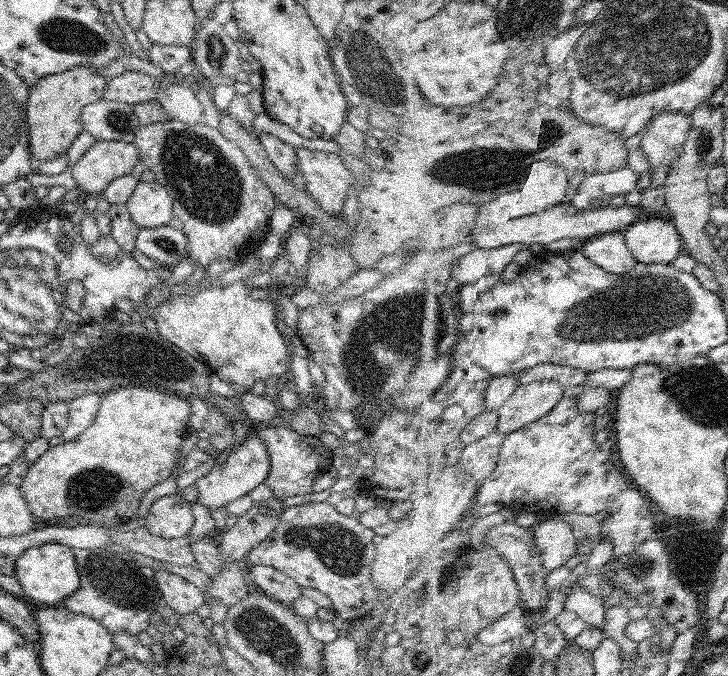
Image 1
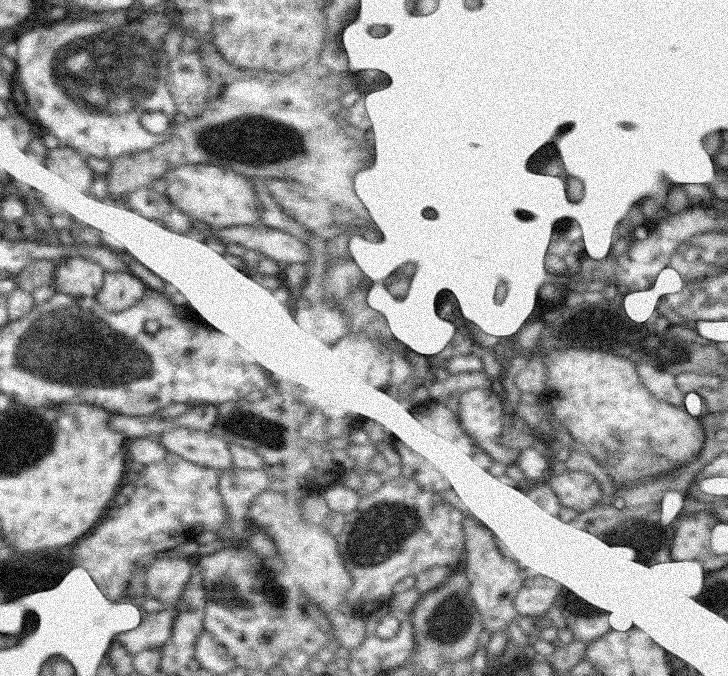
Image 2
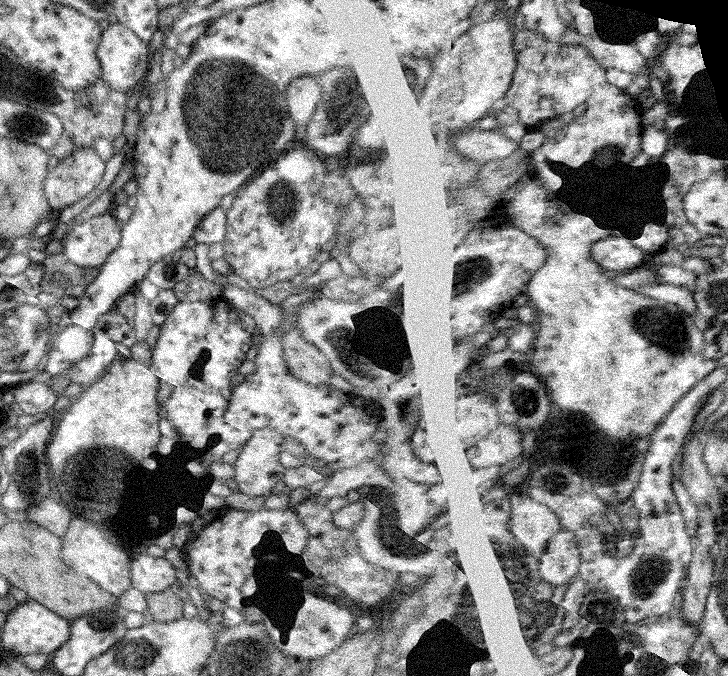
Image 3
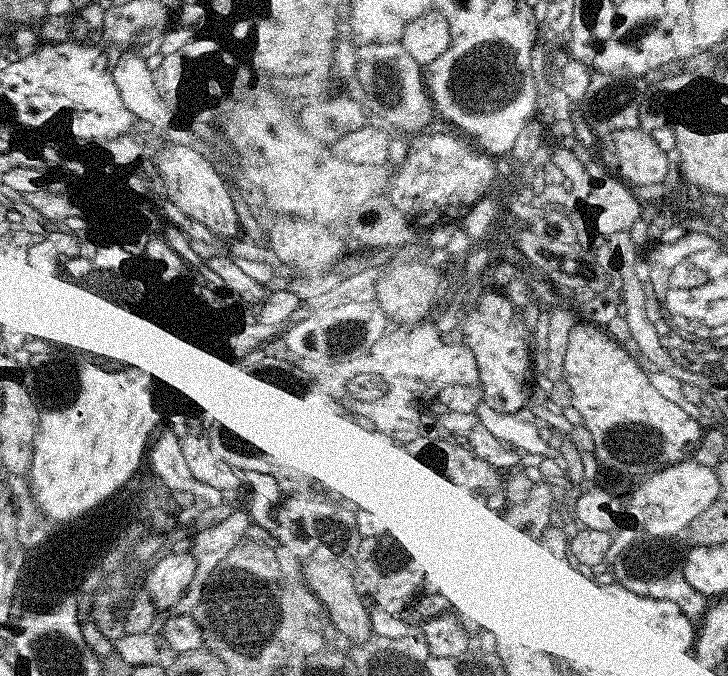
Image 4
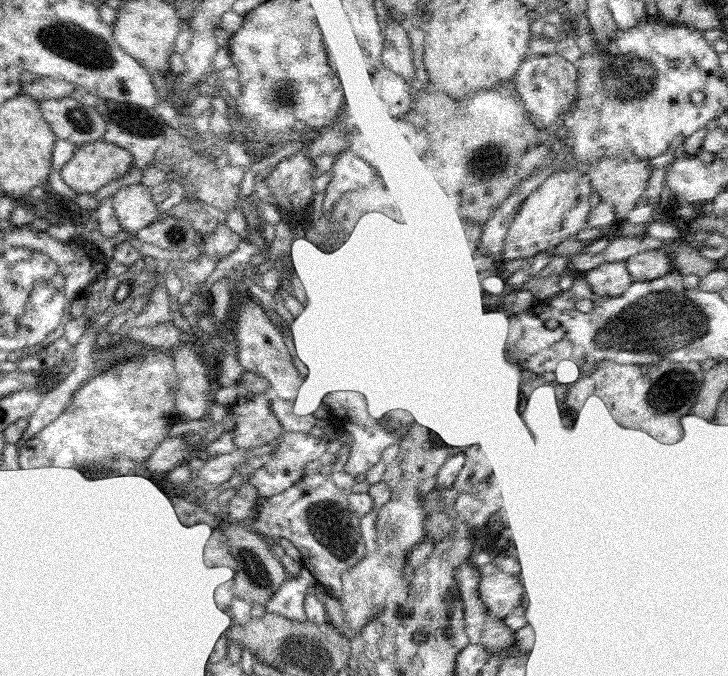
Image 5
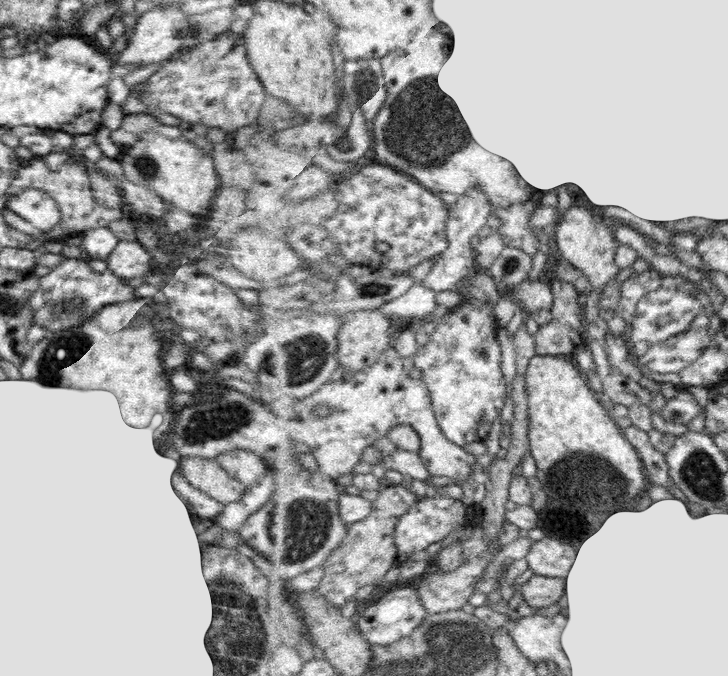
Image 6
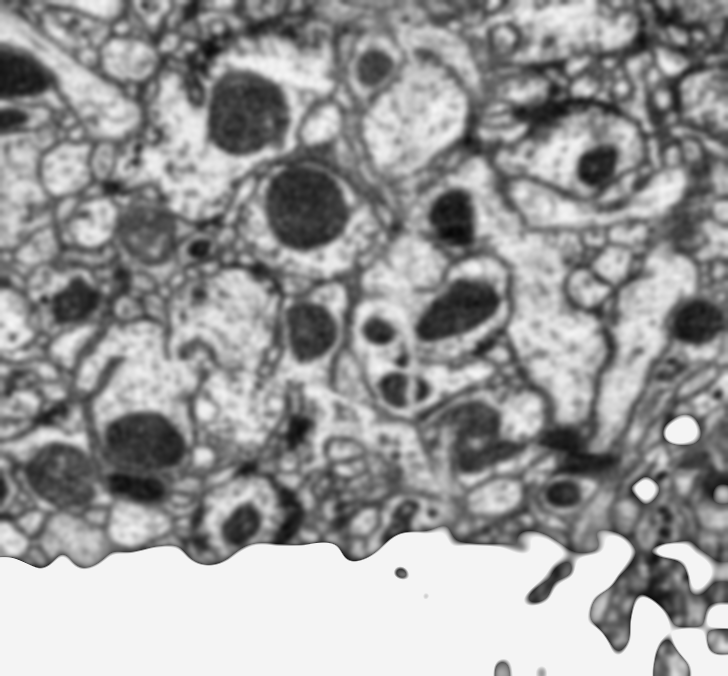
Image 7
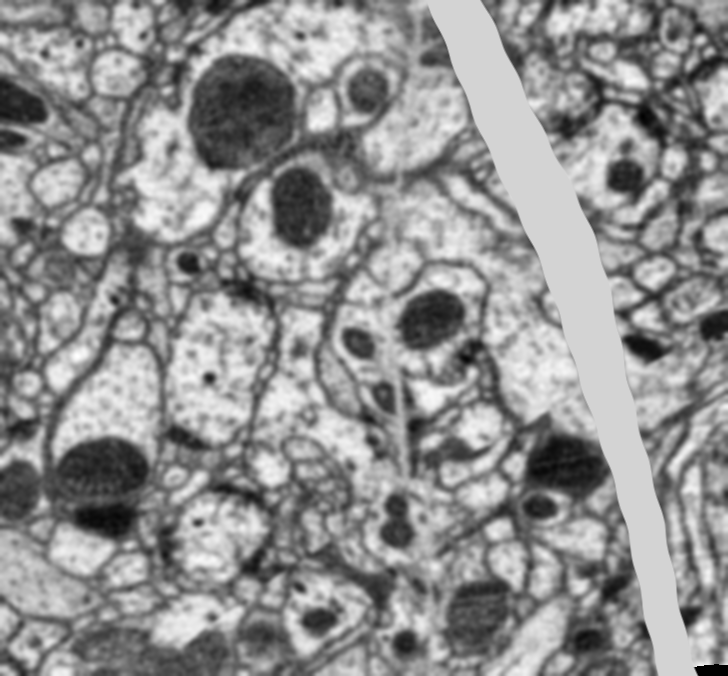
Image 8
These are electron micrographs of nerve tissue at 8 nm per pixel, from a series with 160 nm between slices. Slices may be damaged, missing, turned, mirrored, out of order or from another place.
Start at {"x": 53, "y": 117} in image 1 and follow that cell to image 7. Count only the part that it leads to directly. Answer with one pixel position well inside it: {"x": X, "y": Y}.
{"x": 6, "y": 204}

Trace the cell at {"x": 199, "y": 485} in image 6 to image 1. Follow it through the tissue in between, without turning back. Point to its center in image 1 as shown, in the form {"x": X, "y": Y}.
{"x": 531, "y": 404}

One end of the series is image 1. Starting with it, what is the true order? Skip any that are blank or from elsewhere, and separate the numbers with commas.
1, 2, 5, 4, 6, 3, 8, 7

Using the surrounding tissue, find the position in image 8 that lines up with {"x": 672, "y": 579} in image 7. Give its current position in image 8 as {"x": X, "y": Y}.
{"x": 683, "y": 574}

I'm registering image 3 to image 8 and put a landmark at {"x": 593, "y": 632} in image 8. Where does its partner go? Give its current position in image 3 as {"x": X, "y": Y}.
{"x": 612, "y": 599}

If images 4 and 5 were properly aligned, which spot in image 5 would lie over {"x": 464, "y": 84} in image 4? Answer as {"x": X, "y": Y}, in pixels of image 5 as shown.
{"x": 300, "y": 106}

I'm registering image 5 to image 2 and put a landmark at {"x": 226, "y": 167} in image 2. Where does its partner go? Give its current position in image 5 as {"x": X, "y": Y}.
{"x": 521, "y": 193}

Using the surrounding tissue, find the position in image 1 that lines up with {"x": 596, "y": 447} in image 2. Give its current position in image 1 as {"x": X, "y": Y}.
{"x": 145, "y": 486}

